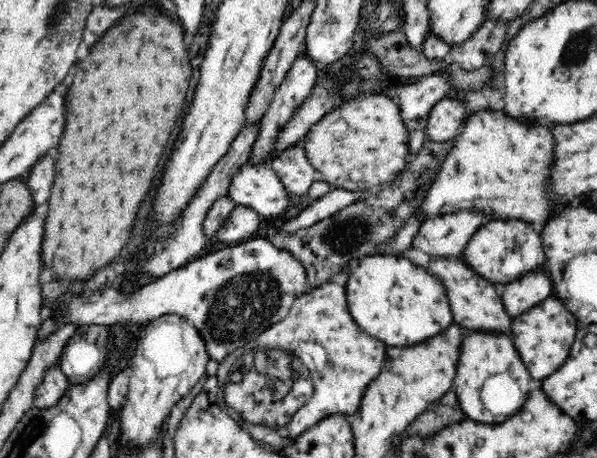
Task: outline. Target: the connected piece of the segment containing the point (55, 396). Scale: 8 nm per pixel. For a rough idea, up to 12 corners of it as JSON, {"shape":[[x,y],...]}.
{"shape":[[59,361],[34,389],[34,407],[58,405],[69,387]]}

